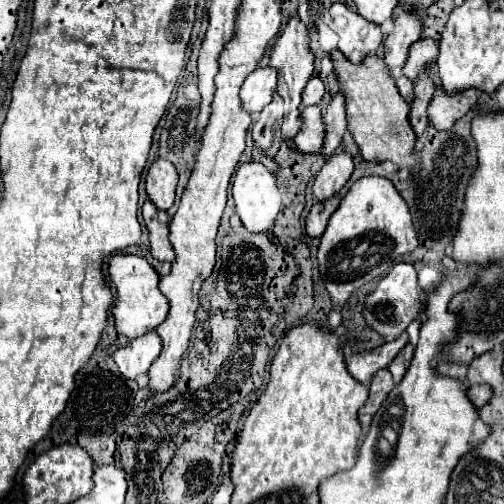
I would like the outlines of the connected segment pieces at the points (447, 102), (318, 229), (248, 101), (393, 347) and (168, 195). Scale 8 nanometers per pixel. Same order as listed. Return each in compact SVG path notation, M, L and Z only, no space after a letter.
M434 78L434 86L436 86L436 92L428 106L428 118L440 130L452 128L454 122L462 118L476 104L476 90L470 88L470 90L448 94L442 88L442 82L438 78Z
M334 196L334 200L328 200L326 204L314 204L306 216L306 232L310 238L320 238L326 230L326 224L332 216L332 212L338 208L340 196Z
M272 66L256 68L242 84L240 90L242 106L248 108L248 112L252 112L254 116L258 116L258 112L262 112L262 108L270 104L270 100L274 98L278 90L278 78L280 72Z
M402 334L396 340L386 342L374 350L352 352L350 356L346 356L346 368L352 374L352 378L368 386L372 380L372 374L378 372L380 368L386 368L390 360L394 360L394 356L402 350L402 346L406 346L406 342L408 342L408 336Z
M158 158L150 166L146 176L146 192L158 210L168 212L174 206L176 182L178 182L178 172L172 162Z

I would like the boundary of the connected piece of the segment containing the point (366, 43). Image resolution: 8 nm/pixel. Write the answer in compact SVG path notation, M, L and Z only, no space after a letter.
M334 4L328 10L328 28L338 34L338 50L352 62L362 64L368 54L374 54L382 44L378 24L348 10L344 4Z

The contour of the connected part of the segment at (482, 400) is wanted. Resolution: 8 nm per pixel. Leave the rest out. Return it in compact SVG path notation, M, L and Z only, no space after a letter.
M474 384L470 388L470 398L474 400L476 406L480 406L480 404L486 406L490 402L490 398L492 398L492 386L488 386L488 384Z

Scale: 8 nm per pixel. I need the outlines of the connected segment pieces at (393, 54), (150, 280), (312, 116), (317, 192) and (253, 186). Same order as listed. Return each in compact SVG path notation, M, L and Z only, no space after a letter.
M408 10L398 12L394 18L394 30L388 34L384 42L384 62L390 68L390 72L400 72L408 60L410 46L420 38L422 24L418 22L418 14L412 14Z
M116 254L112 256L110 264L108 264L108 274L110 274L110 282L116 288L116 302L112 308L112 314L116 318L116 330L124 336L128 336L130 340L144 336L146 332L156 330L168 316L170 304L166 300L166 296L158 290L158 282L160 282L160 274L154 270L154 266L142 258L142 256L124 256L124 254Z
M310 106L302 110L302 128L298 136L294 138L296 148L302 154L316 154L320 152L322 144L326 138L326 126L324 126L324 116L318 106Z
M340 152L336 156L330 156L314 180L314 186L312 186L314 200L326 202L334 194L338 194L344 188L344 184L348 182L352 172L354 172L354 162L348 152Z
M260 162L240 164L232 196L242 224L250 232L266 232L280 212L280 192L274 174Z

